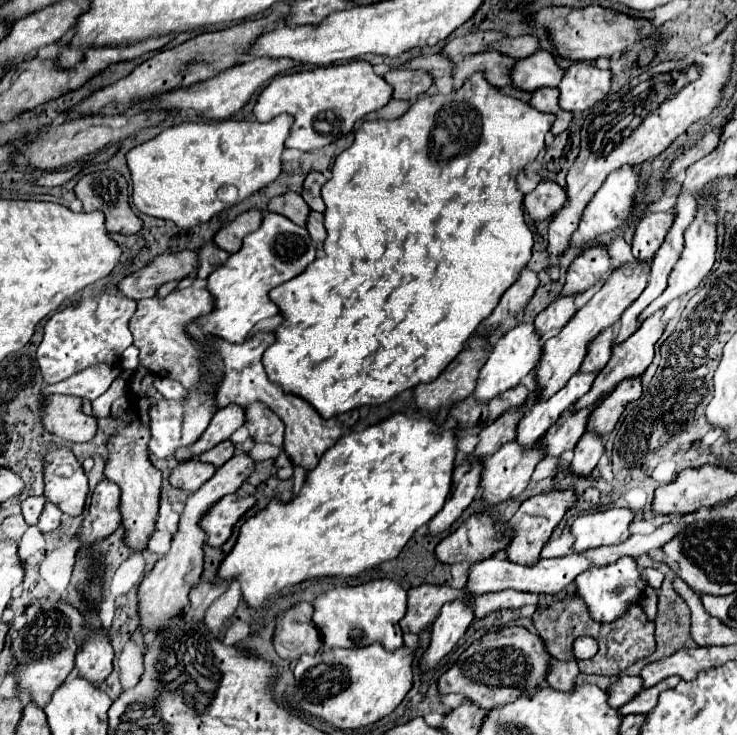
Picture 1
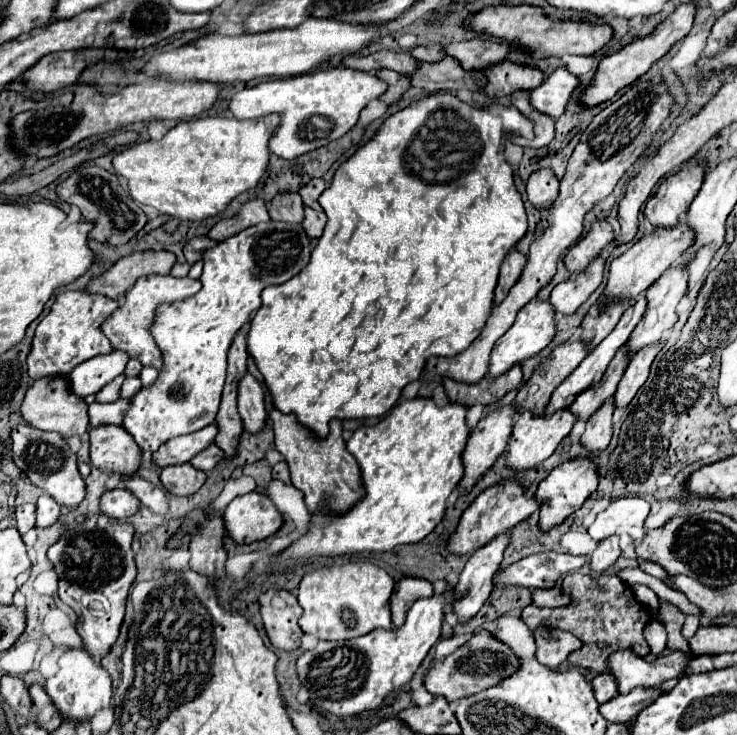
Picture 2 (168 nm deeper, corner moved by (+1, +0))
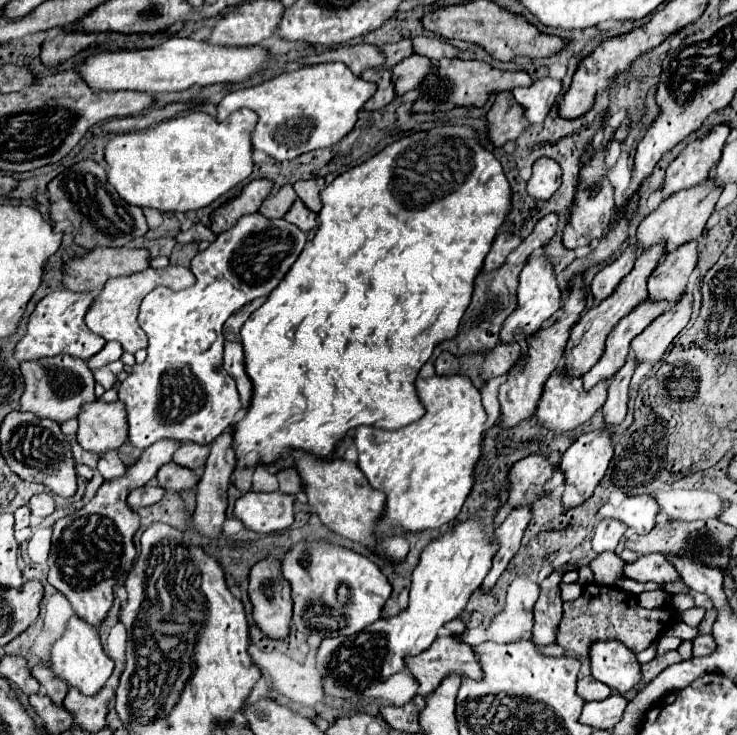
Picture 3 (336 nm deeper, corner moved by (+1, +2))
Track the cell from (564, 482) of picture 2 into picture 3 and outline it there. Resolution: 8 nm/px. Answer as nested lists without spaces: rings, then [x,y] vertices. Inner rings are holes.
[[[602,431],[602,433],[584,433],[580,435],[562,455],[562,461],[558,465],[558,469],[564,473],[564,493],[562,493],[562,505],[566,509],[574,509],[578,505],[582,505],[596,489],[596,485],[600,483],[600,479],[604,477],[608,463],[612,459],[612,441],[610,441],[610,433]]]

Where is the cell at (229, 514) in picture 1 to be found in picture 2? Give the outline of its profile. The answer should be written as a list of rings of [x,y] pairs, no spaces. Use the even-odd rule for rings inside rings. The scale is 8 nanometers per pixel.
[[[262,493],[236,497],[224,511],[226,531],[236,543],[252,543],[274,535],[284,519],[276,505]]]

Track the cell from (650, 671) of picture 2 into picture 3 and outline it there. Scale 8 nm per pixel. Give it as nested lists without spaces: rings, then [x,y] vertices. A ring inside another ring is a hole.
[[[598,641],[590,647],[592,677],[614,689],[626,693],[642,681],[642,665],[634,651],[626,649],[620,641]]]

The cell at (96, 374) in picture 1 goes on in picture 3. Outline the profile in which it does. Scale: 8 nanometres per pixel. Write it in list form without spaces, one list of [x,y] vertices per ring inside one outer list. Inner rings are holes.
[[[110,341],[110,343],[104,345],[102,351],[98,351],[94,357],[90,357],[90,361],[86,361],[86,363],[88,363],[88,369],[94,371],[94,369],[98,369],[98,367],[102,367],[102,365],[108,365],[108,363],[112,363],[112,361],[118,361],[118,359],[122,357],[122,353],[124,353],[122,345]]]

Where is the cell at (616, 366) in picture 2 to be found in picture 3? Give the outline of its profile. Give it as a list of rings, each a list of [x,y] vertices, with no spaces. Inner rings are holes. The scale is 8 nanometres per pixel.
[[[644,301],[614,327],[614,331],[606,339],[606,349],[604,349],[604,355],[600,357],[598,365],[594,365],[594,369],[590,369],[582,377],[586,391],[590,391],[600,381],[608,381],[610,377],[614,377],[614,373],[618,373],[618,369],[622,369],[622,365],[626,363],[626,357],[630,353],[632,339],[638,333],[642,333],[642,329],[646,329],[646,325],[650,325],[650,321],[654,321],[654,317],[664,313],[664,309],[666,309],[666,303]]]

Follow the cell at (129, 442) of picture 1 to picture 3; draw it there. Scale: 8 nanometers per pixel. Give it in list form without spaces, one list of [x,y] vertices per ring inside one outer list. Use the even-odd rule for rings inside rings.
[[[96,399],[78,415],[78,443],[92,453],[116,451],[128,439],[128,421],[122,401],[104,403]]]

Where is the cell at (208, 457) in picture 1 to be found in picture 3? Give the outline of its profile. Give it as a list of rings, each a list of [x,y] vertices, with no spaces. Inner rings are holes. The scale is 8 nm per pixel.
[[[184,443],[178,453],[174,453],[174,461],[182,467],[188,469],[202,469],[206,465],[206,457],[210,453],[210,445],[194,445],[194,443]]]

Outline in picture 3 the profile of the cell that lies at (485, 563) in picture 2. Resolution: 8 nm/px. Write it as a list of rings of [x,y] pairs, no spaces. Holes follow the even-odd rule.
[[[516,507],[516,509],[510,511],[506,521],[494,529],[494,539],[492,541],[494,541],[494,545],[498,545],[498,551],[492,559],[492,569],[482,583],[484,591],[488,591],[488,589],[492,589],[492,585],[496,585],[498,577],[508,567],[508,561],[516,555],[530,517],[532,517],[530,507]]]

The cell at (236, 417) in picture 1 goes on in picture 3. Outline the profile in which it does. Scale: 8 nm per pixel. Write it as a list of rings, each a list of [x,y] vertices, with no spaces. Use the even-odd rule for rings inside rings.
[[[162,439],[154,443],[132,467],[128,467],[124,477],[106,481],[90,503],[54,523],[52,549],[48,555],[48,583],[64,593],[74,613],[92,627],[100,627],[106,619],[114,603],[114,585],[124,573],[130,573],[136,559],[134,533],[138,531],[138,515],[126,505],[126,497],[132,489],[142,487],[156,477],[158,469],[172,461],[172,453],[178,451],[178,445],[182,445],[182,441]]]

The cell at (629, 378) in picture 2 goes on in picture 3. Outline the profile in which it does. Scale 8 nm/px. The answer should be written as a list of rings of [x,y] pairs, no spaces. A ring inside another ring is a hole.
[[[684,295],[670,311],[666,311],[662,317],[656,317],[630,345],[634,357],[638,357],[638,363],[656,365],[672,339],[686,327],[690,313],[690,301]]]

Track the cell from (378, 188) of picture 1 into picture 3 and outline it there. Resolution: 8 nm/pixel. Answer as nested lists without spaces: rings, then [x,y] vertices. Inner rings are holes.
[[[440,125],[440,131],[436,133],[438,139],[458,137],[458,139],[466,141],[472,149],[474,167],[472,167],[470,175],[466,177],[466,181],[462,183],[462,187],[458,187],[454,193],[450,193],[446,197],[430,201],[430,205],[424,205],[422,209],[410,209],[402,201],[398,201],[398,193],[394,193],[394,187],[392,187],[396,159],[400,153],[414,147],[414,143],[418,143],[422,139],[430,139],[430,137],[432,137],[432,133],[426,133],[426,131],[408,133],[400,139],[396,139],[394,143],[386,145],[382,151],[378,151],[366,163],[356,165],[356,167],[344,171],[340,177],[336,177],[322,191],[322,197],[320,197],[322,209],[318,213],[320,229],[316,231],[314,239],[310,243],[306,243],[304,251],[300,253],[296,263],[290,267],[290,271],[280,281],[280,285],[268,295],[264,305],[260,309],[256,309],[248,317],[248,321],[242,325],[240,333],[242,333],[242,345],[244,345],[244,355],[246,355],[246,373],[250,375],[250,379],[254,383],[254,395],[252,395],[252,405],[246,411],[246,417],[242,421],[234,423],[234,427],[236,427],[234,429],[234,447],[238,449],[238,459],[242,459],[248,451],[258,451],[262,463],[272,463],[280,455],[288,453],[286,447],[310,451],[318,457],[328,457],[336,449],[338,441],[352,427],[370,425],[370,427],[378,427],[378,429],[400,429],[400,427],[406,427],[406,425],[418,421],[424,415],[424,407],[420,405],[420,401],[416,397],[416,389],[414,389],[418,371],[430,359],[430,355],[438,343],[454,339],[458,335],[458,325],[470,305],[470,297],[474,293],[474,281],[484,267],[486,253],[490,251],[494,237],[498,235],[500,227],[506,223],[506,217],[512,211],[512,189],[504,175],[502,163],[496,159],[496,155],[492,151],[488,151],[484,147],[476,129],[472,129],[468,125]]]

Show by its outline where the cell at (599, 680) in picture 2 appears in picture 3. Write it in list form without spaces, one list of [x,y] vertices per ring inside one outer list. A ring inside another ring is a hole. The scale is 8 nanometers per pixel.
[[[584,677],[578,681],[578,693],[582,693],[584,701],[602,701],[612,695],[612,689],[600,681],[594,681],[594,677]]]

